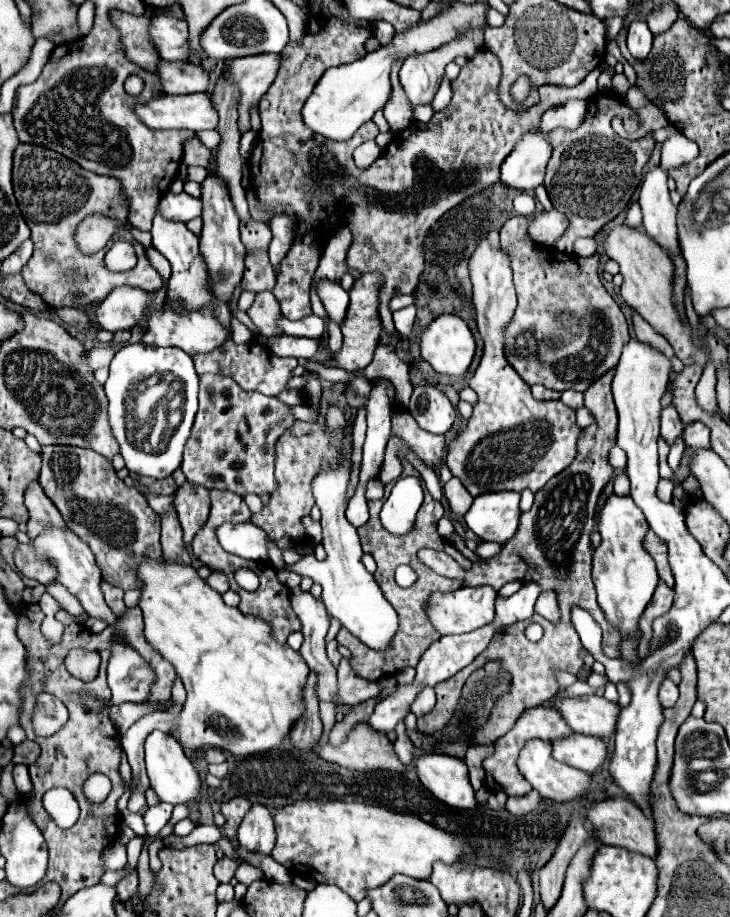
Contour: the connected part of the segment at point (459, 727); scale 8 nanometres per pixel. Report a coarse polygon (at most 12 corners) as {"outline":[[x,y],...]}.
{"outline":[[498,660],[474,670],[446,728],[408,732],[414,746],[464,760],[512,676]]}

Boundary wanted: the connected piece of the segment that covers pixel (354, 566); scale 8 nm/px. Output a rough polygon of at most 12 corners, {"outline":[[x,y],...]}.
{"outline":[[352,438],[322,464],[312,494],[326,560],[290,566],[322,586],[346,630],[386,650],[398,614],[362,564],[346,520]]}

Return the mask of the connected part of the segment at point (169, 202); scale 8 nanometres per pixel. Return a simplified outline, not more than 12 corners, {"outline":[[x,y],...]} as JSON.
{"outline":[[186,192],[164,194],[158,208],[170,222],[202,214],[202,202]]}

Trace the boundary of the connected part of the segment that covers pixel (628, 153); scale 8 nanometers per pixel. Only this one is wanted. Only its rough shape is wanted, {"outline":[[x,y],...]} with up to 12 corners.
{"outline":[[612,88],[550,134],[544,186],[572,252],[628,206],[654,134],[612,130]]}

